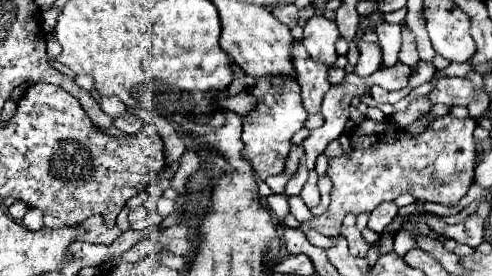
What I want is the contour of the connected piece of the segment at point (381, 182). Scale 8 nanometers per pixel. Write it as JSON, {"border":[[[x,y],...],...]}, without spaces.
{"border":[[[451,114],[435,118],[429,122],[427,130],[421,134],[411,134],[405,128],[399,128],[393,124],[393,120],[375,122],[371,118],[365,118],[361,124],[357,124],[351,130],[351,152],[345,152],[341,158],[329,158],[329,178],[333,182],[331,188],[331,204],[323,216],[311,218],[309,222],[301,224],[301,230],[307,232],[309,228],[315,228],[317,232],[325,236],[339,236],[341,234],[341,222],[345,214],[363,214],[373,212],[381,202],[395,200],[399,194],[411,194],[417,200],[437,202],[445,206],[457,204],[469,190],[473,180],[473,166],[475,166],[475,120],[473,118],[455,118]]]}

